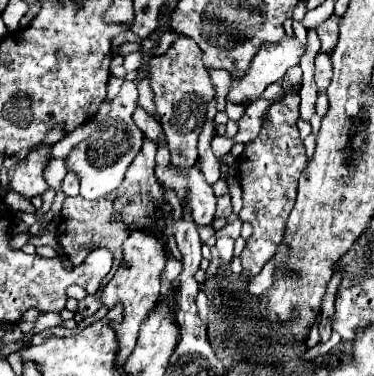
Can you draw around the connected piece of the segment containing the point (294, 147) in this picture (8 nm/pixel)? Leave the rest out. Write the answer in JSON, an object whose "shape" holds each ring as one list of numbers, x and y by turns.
{"shape":[[299,89,285,91,281,99,271,101,261,133,245,143,243,153,235,161,237,179,243,193,243,209,239,213,241,221,251,223,253,235,247,239,245,249,241,253,243,269,251,275,261,273,263,265,275,255,279,243,285,237,285,223,289,219,289,211,297,199,297,181,305,169,307,157,305,147,299,139,297,129,299,119]]}

